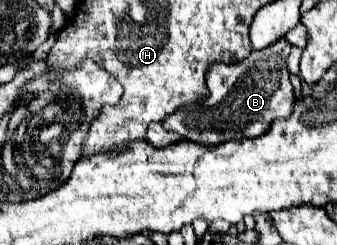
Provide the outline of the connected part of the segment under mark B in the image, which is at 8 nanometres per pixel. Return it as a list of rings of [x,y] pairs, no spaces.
[[[282,37],[274,45],[268,45],[262,51],[250,53],[250,57],[246,57],[246,61],[242,61],[238,65],[210,67],[210,73],[206,73],[210,97],[206,101],[200,101],[198,105],[186,105],[186,109],[178,109],[178,113],[172,113],[170,117],[166,117],[166,121],[162,123],[164,129],[176,131],[180,135],[180,139],[196,141],[200,145],[220,145],[224,141],[258,137],[260,133],[264,133],[268,129],[270,121],[274,121],[278,117],[288,117],[294,109],[296,97],[294,97],[294,89],[292,89],[290,73],[288,73],[288,65],[286,65],[290,51],[292,51],[292,45],[286,41],[286,37]]]

